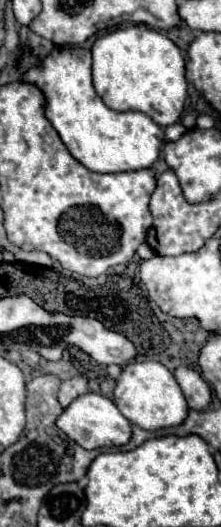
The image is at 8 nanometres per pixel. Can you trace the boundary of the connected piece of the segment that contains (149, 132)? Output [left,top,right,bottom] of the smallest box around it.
[23,47,163,173]

